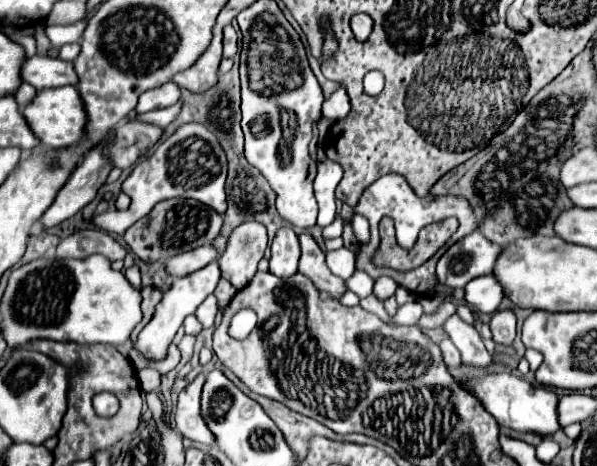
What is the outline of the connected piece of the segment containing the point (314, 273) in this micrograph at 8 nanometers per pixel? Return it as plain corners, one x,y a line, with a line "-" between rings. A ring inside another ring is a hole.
307,231
299,235
299,243
301,243
299,273
309,277
319,291
329,291
337,299
345,291
345,281
329,271
325,263
325,253
319,249
315,239

